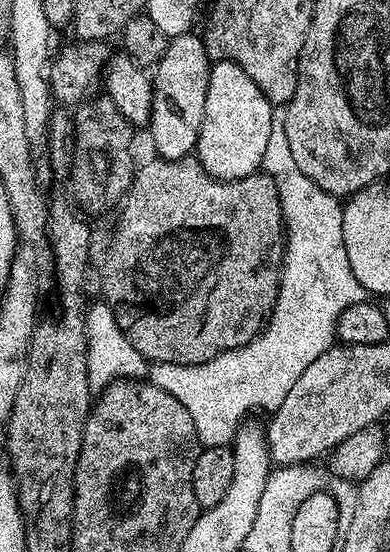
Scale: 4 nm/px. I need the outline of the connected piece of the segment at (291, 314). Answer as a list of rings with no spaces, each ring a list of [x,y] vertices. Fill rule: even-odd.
[[[276,108],[272,111],[272,123],[270,124],[270,137],[266,143],[266,156],[264,157],[263,173],[268,174],[274,180],[274,184],[278,188],[278,196],[282,204],[282,216],[284,217],[284,267],[280,270],[280,287],[278,288],[278,296],[276,303],[272,305],[272,313],[266,319],[266,325],[263,330],[257,334],[254,340],[247,342],[242,348],[234,348],[230,352],[222,352],[214,360],[210,360],[206,364],[198,364],[197,366],[183,366],[182,364],[166,364],[165,362],[153,362],[149,365],[146,375],[147,381],[153,386],[162,388],[162,392],[170,392],[170,396],[174,396],[174,400],[178,400],[178,404],[182,404],[182,408],[186,408],[186,412],[190,412],[190,420],[194,420],[196,431],[204,446],[227,446],[231,447],[239,433],[241,426],[245,425],[247,414],[252,414],[255,410],[265,410],[271,412],[282,404],[282,400],[286,400],[286,392],[290,392],[290,388],[294,388],[294,383],[298,381],[298,376],[302,376],[302,372],[306,372],[306,368],[310,368],[310,364],[314,364],[314,360],[318,360],[318,356],[322,356],[322,352],[331,350],[337,341],[336,325],[342,316],[342,312],[346,308],[350,308],[352,304],[358,304],[365,301],[366,291],[362,284],[359,283],[357,276],[351,271],[350,262],[346,256],[346,246],[343,243],[343,212],[344,206],[341,199],[336,198],[332,194],[328,194],[322,188],[318,188],[318,184],[314,184],[314,180],[310,180],[310,176],[306,176],[306,172],[302,172],[302,168],[298,168],[298,163],[294,161],[294,155],[290,152],[290,140],[286,137],[286,109]]]

